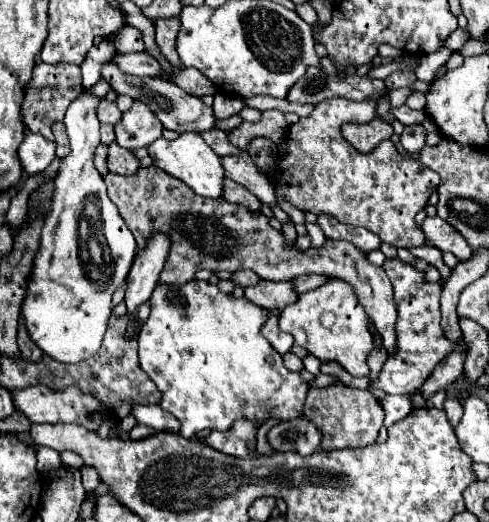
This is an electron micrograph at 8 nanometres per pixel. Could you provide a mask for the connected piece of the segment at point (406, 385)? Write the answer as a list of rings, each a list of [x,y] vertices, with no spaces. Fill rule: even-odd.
[[[399,258],[385,260],[383,264],[385,274],[389,276],[393,288],[395,288],[395,302],[399,312],[399,322],[395,326],[397,330],[397,354],[389,356],[383,364],[383,370],[375,382],[371,382],[371,388],[383,390],[385,394],[405,394],[413,392],[423,386],[423,382],[431,376],[433,368],[451,352],[451,350],[465,350],[467,346],[455,346],[453,342],[447,342],[447,338],[441,332],[439,326],[439,282],[425,282],[423,272],[417,272],[409,264],[401,262]]]

